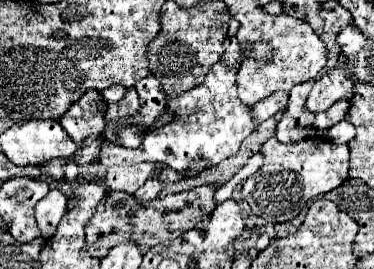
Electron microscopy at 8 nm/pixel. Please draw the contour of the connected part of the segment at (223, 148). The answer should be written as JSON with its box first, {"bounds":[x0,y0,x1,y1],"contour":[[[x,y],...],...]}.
{"bounds":[100,50,256,172],"contour":[[[240,50],[240,60],[236,66],[228,66],[224,62],[218,62],[210,68],[206,82],[202,86],[196,86],[188,92],[182,92],[178,96],[166,96],[166,108],[158,116],[158,120],[152,124],[150,130],[146,130],[146,136],[138,148],[134,150],[116,150],[114,142],[104,140],[100,148],[100,168],[110,168],[110,166],[130,166],[142,162],[153,162],[160,165],[172,166],[176,172],[186,172],[192,168],[192,162],[196,160],[206,160],[208,166],[216,166],[228,156],[234,156],[246,136],[250,136],[256,130],[256,122],[252,118],[252,108],[246,106],[236,92],[236,74],[240,70],[240,62],[244,60],[244,50]]]}

